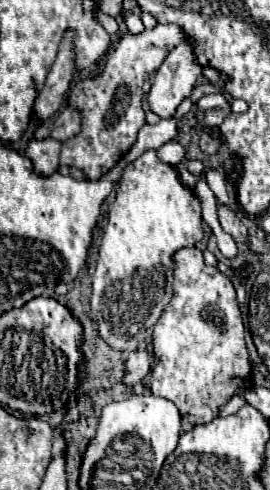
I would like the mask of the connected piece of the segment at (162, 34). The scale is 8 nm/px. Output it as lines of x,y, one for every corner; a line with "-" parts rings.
156,25
152,31
126,35
108,57
106,67
96,81
78,81
72,87
68,103
82,111
82,131
74,139
62,143
62,165
82,169
86,179
100,179
120,161
122,155
130,151
140,127
146,123
146,113
142,109
142,85
182,41
184,33
178,25

